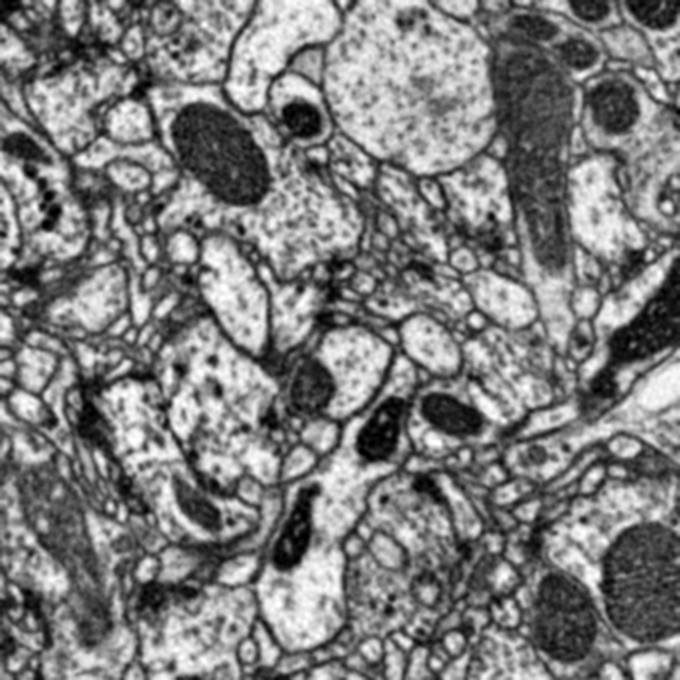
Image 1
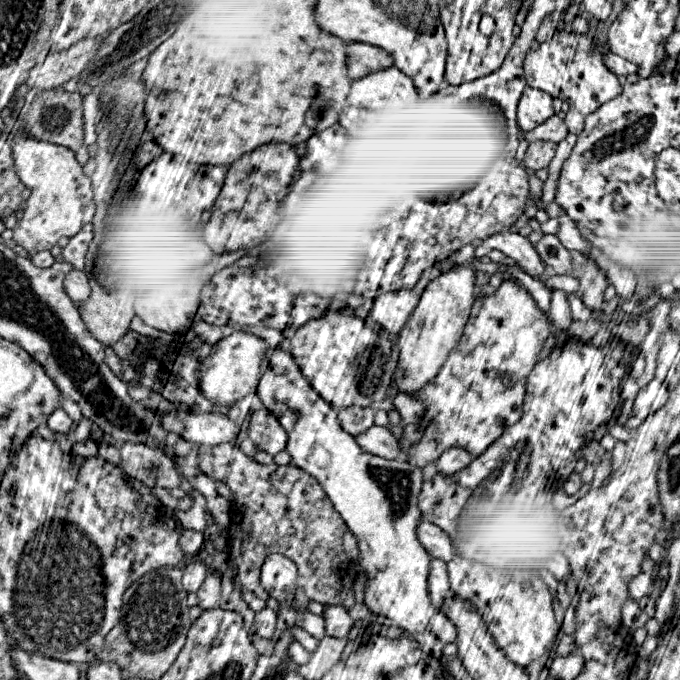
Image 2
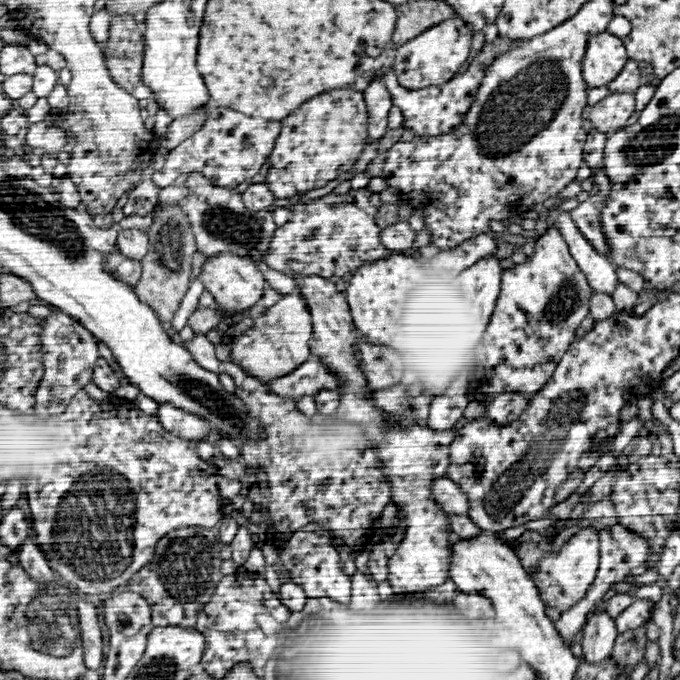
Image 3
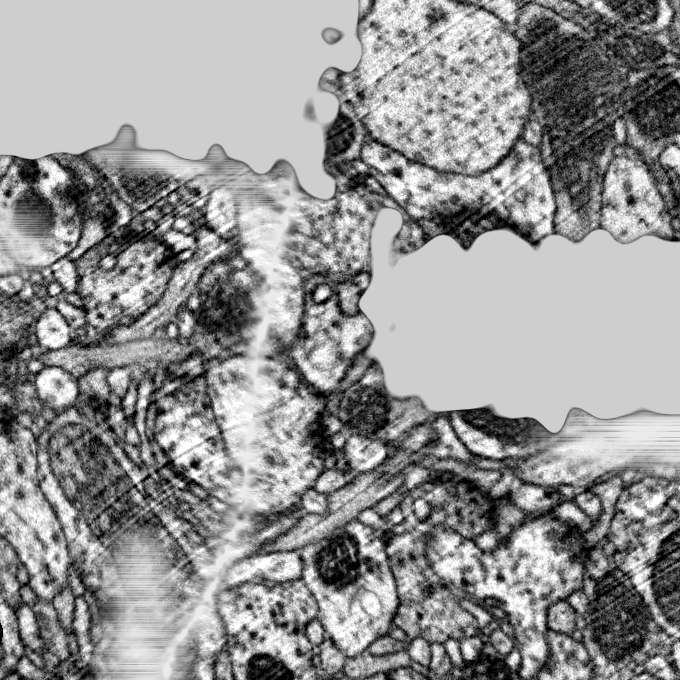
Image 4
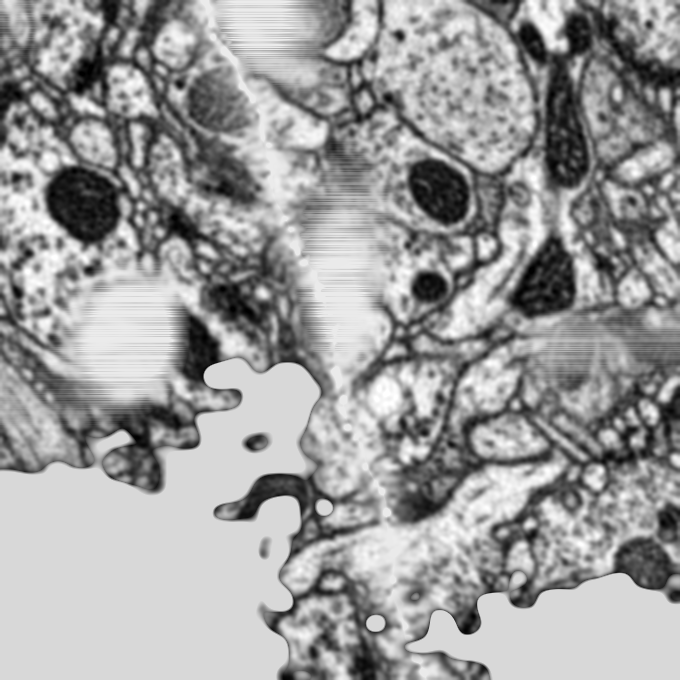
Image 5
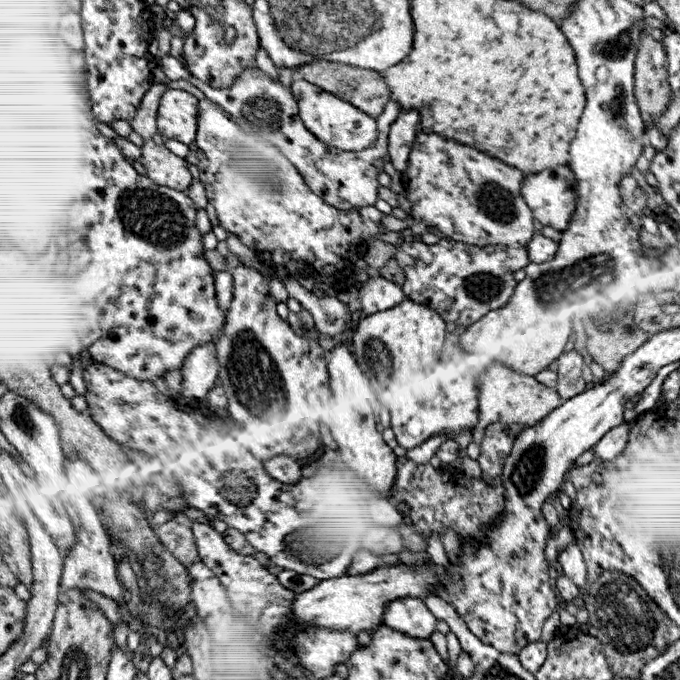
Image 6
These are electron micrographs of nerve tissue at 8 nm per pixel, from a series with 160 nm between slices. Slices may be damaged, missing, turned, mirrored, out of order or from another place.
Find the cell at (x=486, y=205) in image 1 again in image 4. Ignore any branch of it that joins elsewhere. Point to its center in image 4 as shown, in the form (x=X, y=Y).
(x=518, y=198)

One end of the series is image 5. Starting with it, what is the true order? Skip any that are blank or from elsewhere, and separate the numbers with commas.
5, 6, 3, 2, 1, 4

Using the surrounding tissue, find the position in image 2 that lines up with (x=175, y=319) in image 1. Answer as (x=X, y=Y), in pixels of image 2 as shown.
(x=511, y=300)

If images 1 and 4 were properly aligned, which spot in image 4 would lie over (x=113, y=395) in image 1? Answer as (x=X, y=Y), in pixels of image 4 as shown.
(x=152, y=383)

